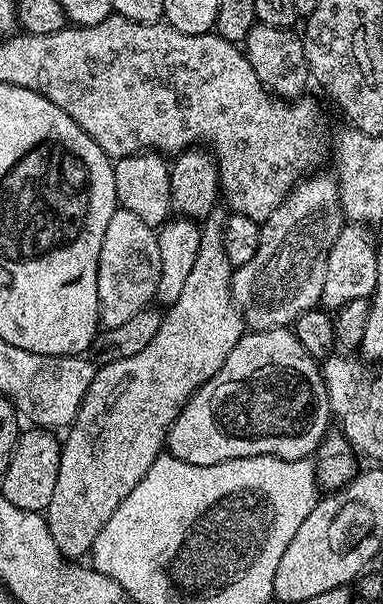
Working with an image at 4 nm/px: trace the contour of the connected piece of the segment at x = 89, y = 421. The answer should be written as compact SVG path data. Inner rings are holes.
M215 211L205 218L201 226L200 251L196 251L196 260L192 272L188 274L180 295L165 310L160 331L156 331L152 343L128 359L95 368L94 378L80 403L76 419L65 430L61 442L60 471L56 475L56 488L52 490L52 500L44 511L52 543L67 559L82 559L94 548L96 539L108 523L108 519L124 503L124 499L148 475L152 463L163 456L168 445L172 423L188 403L188 399L212 375L224 367L232 347L242 338L244 322L242 312L232 299L230 274L232 266L224 251L224 227L227 214Z

